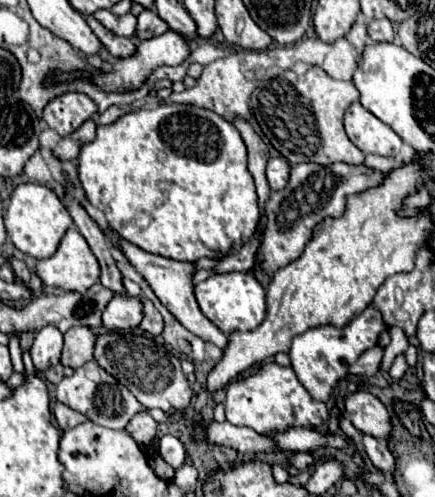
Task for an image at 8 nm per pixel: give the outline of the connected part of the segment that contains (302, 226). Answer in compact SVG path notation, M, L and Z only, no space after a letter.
M335 162L329 166L297 164L291 170L289 184L279 192L271 192L265 202L267 228L261 240L261 248L255 254L255 268L265 274L273 274L275 270L297 260L307 242L311 240L315 226L319 226L325 218L339 218L345 212L347 196L361 194L369 188L381 186L385 176L387 174L367 168L365 164L359 166L349 166L345 162Z

